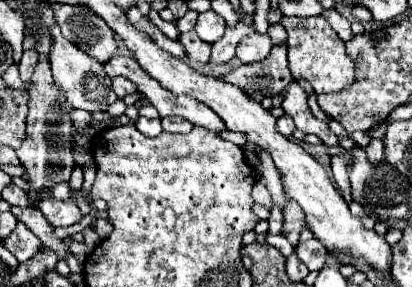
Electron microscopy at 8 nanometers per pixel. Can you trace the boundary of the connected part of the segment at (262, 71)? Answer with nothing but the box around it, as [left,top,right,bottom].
[223,45,293,101]

